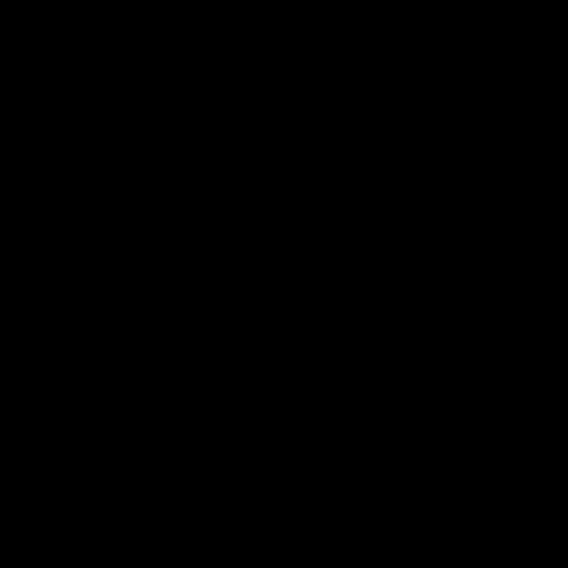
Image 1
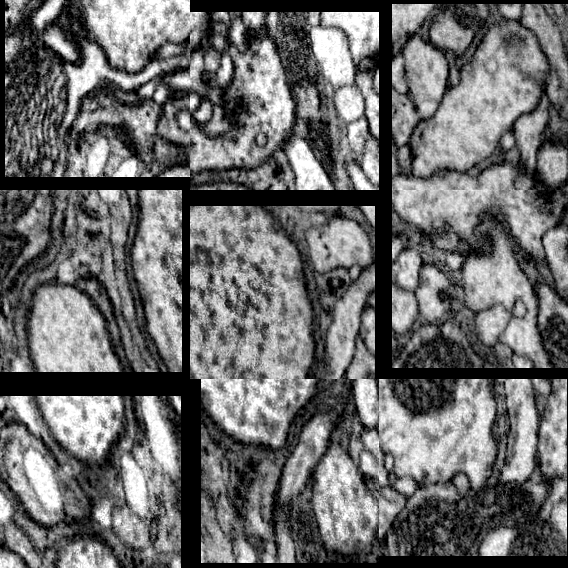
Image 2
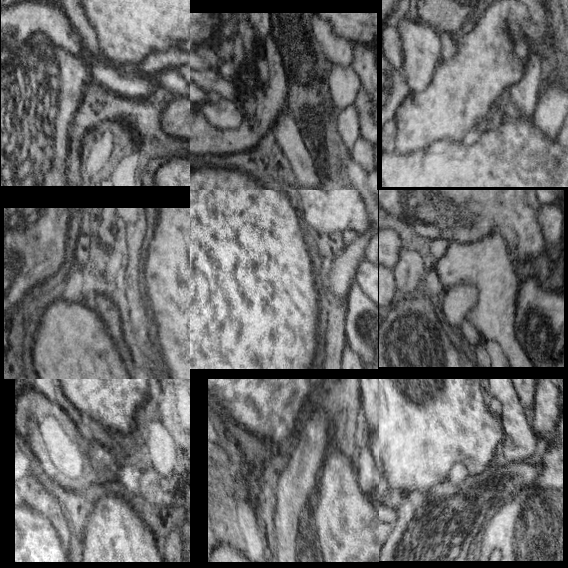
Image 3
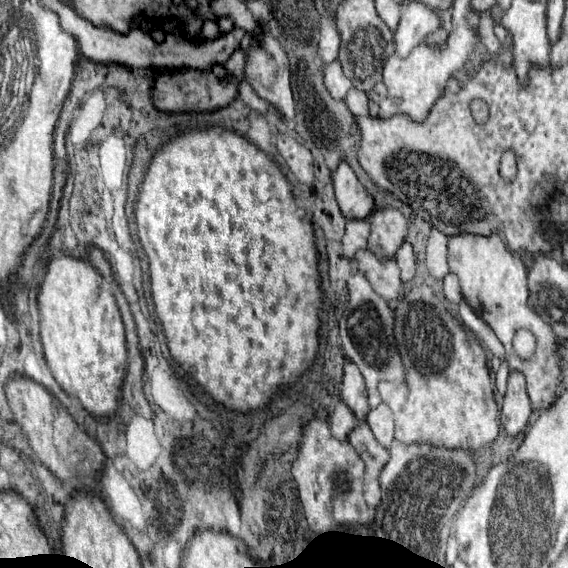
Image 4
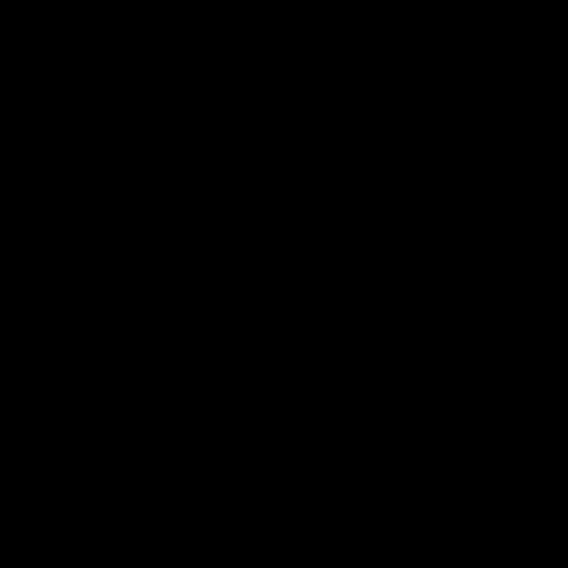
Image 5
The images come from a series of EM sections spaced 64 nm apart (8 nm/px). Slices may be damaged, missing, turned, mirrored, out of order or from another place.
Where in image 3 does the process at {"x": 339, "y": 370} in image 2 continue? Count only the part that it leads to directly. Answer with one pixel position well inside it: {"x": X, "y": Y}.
{"x": 341, "y": 276}

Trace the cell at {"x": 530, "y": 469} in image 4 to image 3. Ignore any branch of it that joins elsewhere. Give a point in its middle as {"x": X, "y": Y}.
{"x": 536, "y": 542}

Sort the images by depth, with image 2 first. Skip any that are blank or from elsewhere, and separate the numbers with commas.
2, 3, 4

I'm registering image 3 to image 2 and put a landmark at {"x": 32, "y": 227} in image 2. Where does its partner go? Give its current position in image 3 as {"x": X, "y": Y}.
{"x": 46, "y": 242}

